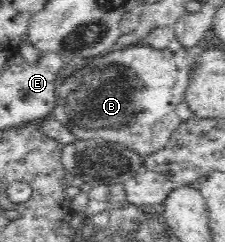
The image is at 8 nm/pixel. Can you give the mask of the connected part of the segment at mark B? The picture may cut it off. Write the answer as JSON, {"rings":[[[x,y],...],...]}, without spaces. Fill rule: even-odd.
{"rings":[[[197,44],[182,47],[177,52],[168,48],[155,49],[146,45],[117,46],[112,51],[93,57],[80,64],[68,78],[59,83],[57,106],[51,118],[67,127],[78,140],[106,140],[122,144],[140,156],[152,156],[168,147],[172,134],[180,127],[176,106],[185,101],[188,72],[196,56],[206,48]]]}

